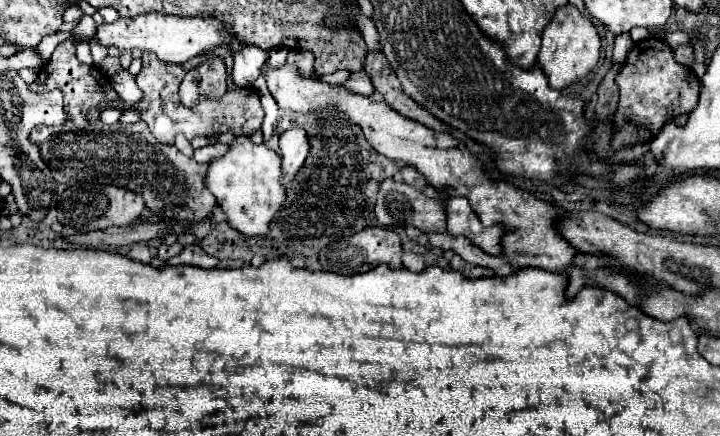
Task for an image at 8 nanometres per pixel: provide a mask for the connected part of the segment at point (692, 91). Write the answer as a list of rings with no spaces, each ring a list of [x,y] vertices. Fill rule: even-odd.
[[[646,38],[632,46],[630,54],[624,60],[624,68],[616,76],[616,84],[620,88],[620,104],[614,116],[614,150],[622,148],[624,144],[650,142],[666,122],[674,120],[680,114],[692,112],[698,104],[700,94],[700,84],[694,72],[678,64],[674,60],[672,48],[660,38]],[[628,126],[634,126],[634,130]]]

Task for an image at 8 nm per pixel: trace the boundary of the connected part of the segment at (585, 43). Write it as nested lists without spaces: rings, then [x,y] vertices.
[[[574,4],[556,10],[556,16],[542,32],[542,48],[538,54],[538,64],[548,76],[552,88],[562,90],[578,78],[586,76],[600,58],[600,36],[590,18],[586,18]]]

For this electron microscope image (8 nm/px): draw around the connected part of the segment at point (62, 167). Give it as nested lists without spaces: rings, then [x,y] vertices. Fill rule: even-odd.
[[[74,40],[62,42],[52,58],[46,62],[40,78],[30,84],[34,92],[48,92],[60,88],[64,92],[66,104],[66,124],[46,126],[50,130],[34,130],[30,140],[40,148],[40,154],[46,164],[56,174],[56,182],[74,186],[74,184],[114,184],[130,188],[140,194],[146,206],[162,218],[172,220],[190,220],[200,222],[210,218],[216,198],[204,186],[204,176],[208,164],[198,164],[194,158],[186,158],[174,146],[162,146],[148,130],[144,122],[138,124],[112,124],[106,126],[100,120],[88,122],[84,116],[90,108],[98,106],[104,100],[116,98],[110,78],[100,72],[96,66],[82,64],[76,58]],[[44,76],[44,84],[42,84]]]

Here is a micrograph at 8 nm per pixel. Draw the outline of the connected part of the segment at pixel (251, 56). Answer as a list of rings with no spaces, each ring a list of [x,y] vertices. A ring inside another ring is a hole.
[[[246,44],[238,52],[234,52],[234,68],[232,68],[234,84],[252,86],[260,74],[260,68],[264,66],[266,58],[268,58],[268,52],[254,44]]]

